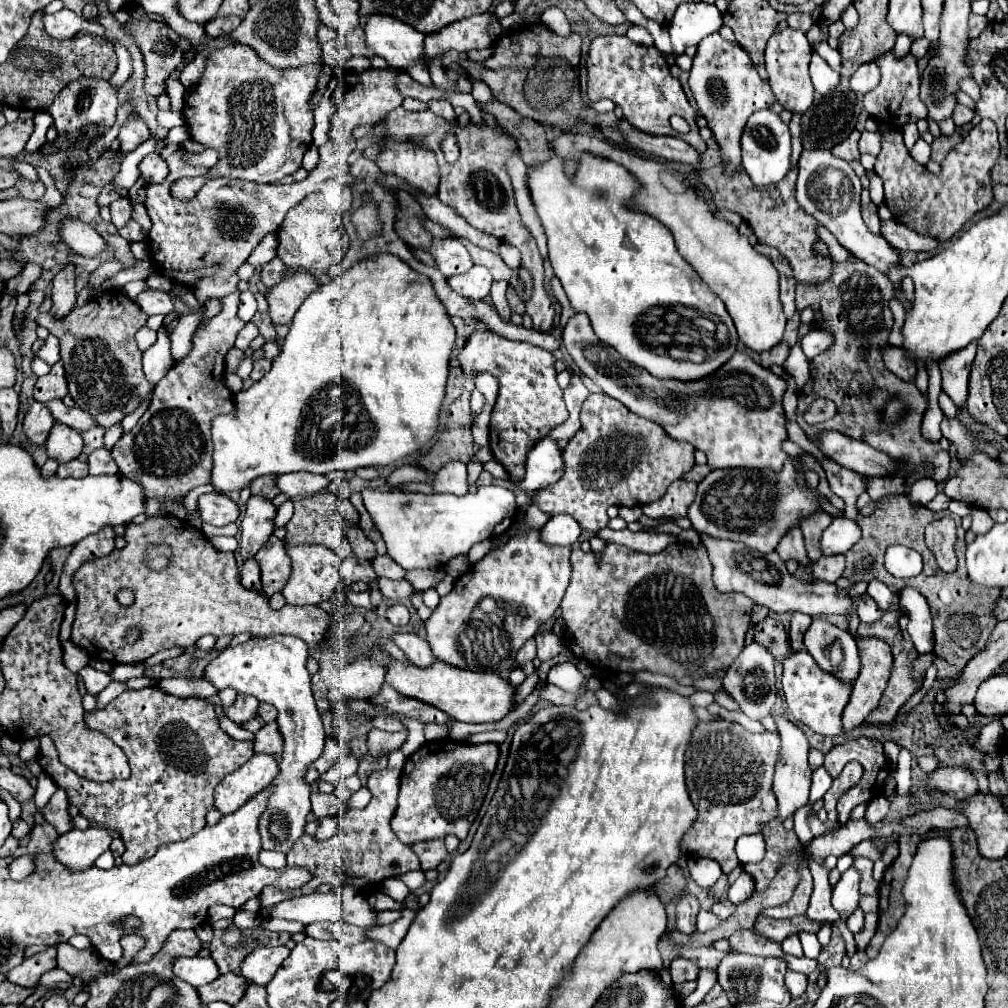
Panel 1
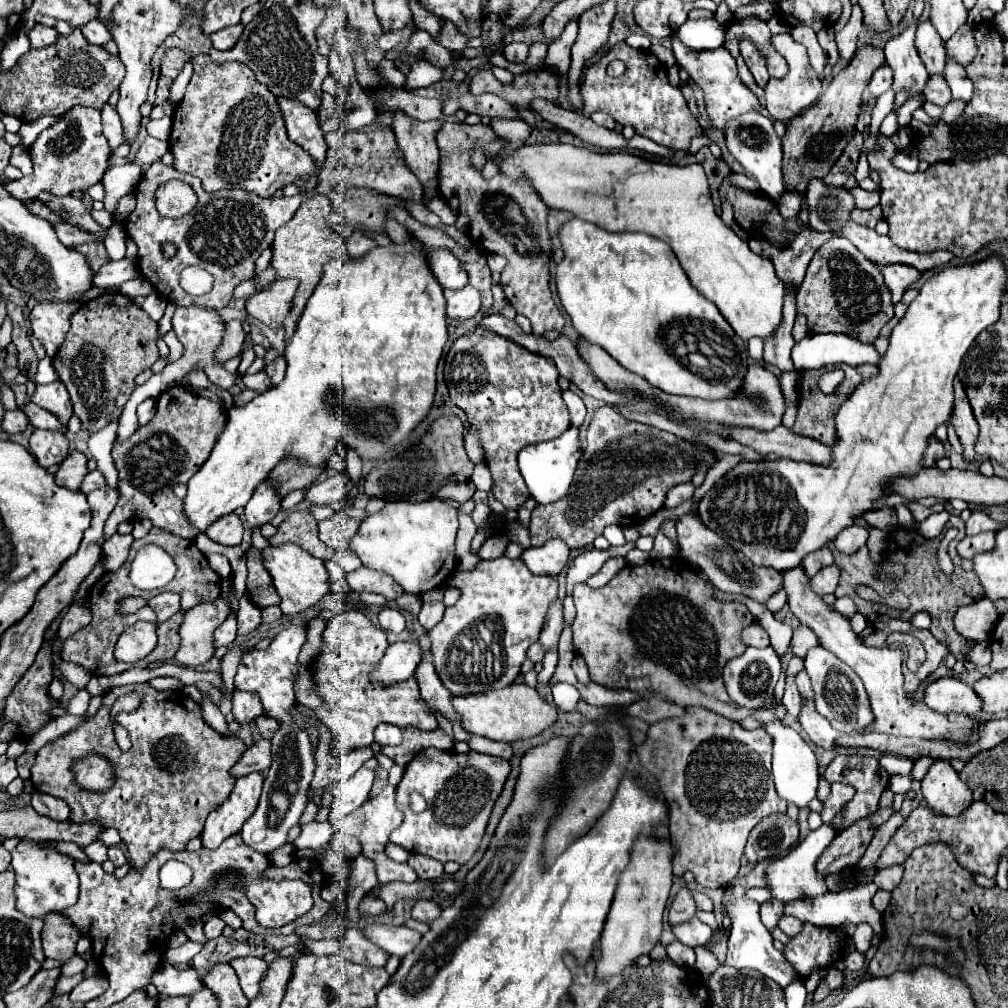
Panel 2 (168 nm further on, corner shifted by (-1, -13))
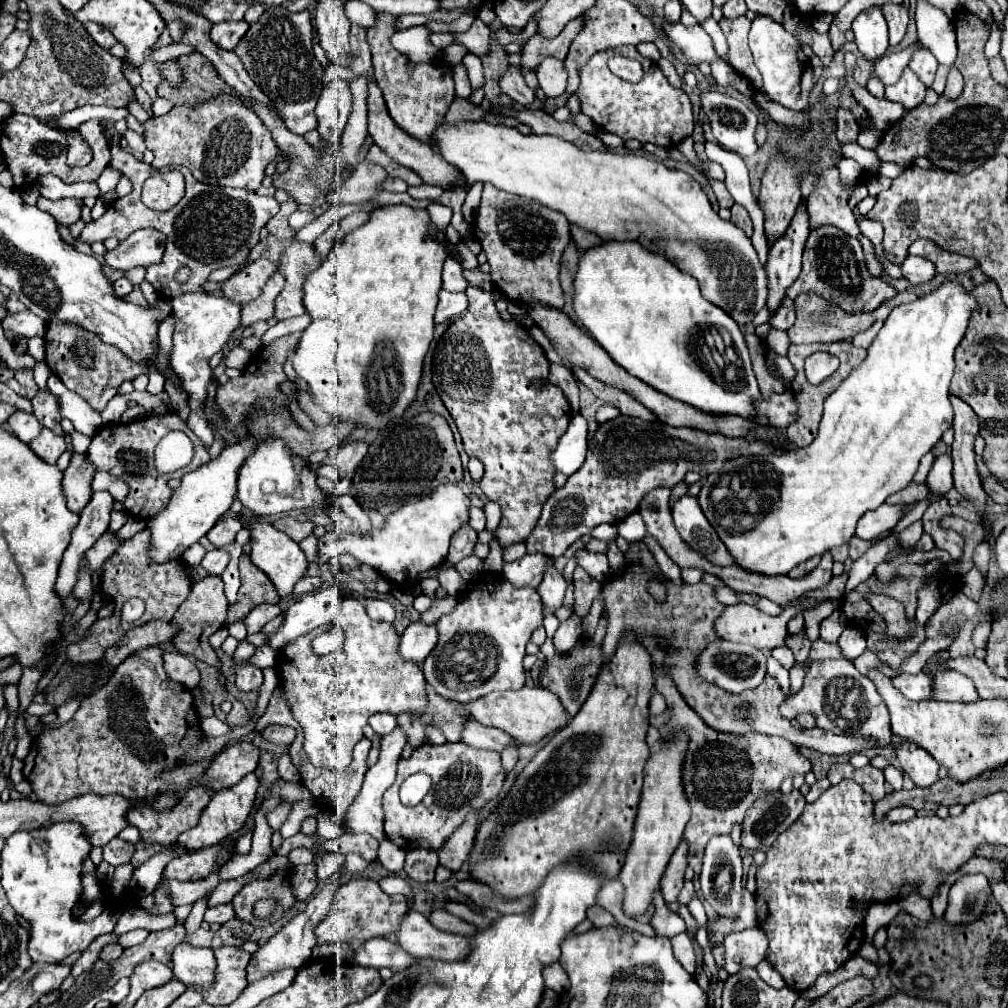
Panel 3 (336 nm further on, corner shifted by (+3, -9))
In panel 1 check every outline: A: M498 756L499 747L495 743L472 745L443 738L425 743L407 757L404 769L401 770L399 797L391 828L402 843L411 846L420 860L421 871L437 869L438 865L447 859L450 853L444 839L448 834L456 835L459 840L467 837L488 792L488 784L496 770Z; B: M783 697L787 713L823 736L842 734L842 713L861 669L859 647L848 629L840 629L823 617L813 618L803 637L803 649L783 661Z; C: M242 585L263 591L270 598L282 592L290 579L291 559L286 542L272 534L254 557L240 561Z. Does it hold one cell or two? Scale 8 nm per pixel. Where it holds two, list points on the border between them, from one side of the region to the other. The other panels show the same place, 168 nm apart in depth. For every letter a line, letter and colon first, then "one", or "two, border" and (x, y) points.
A: two, border (443, 839), (422, 840), (411, 846)
B: two, border (803, 649), (822, 669), (832, 672), (842, 679), (854, 680)
C: two, border (254, 557), (260, 572), (261, 590)

